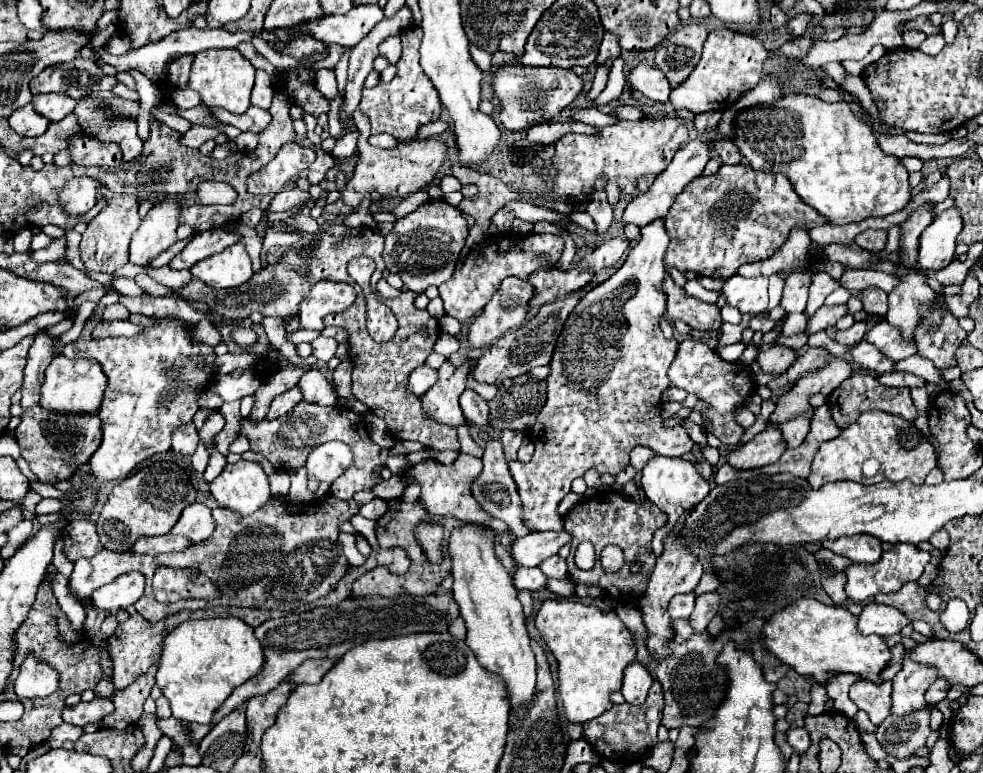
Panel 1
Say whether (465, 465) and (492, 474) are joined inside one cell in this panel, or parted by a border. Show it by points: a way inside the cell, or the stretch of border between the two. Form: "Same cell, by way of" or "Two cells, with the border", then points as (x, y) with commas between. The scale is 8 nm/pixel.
Two cells, with the border (482, 459), (483, 468), (481, 474), (476, 476), (475, 482), (471, 483), (471, 495), (489, 515), (502, 519), (507, 523), (511, 531), (518, 538)

